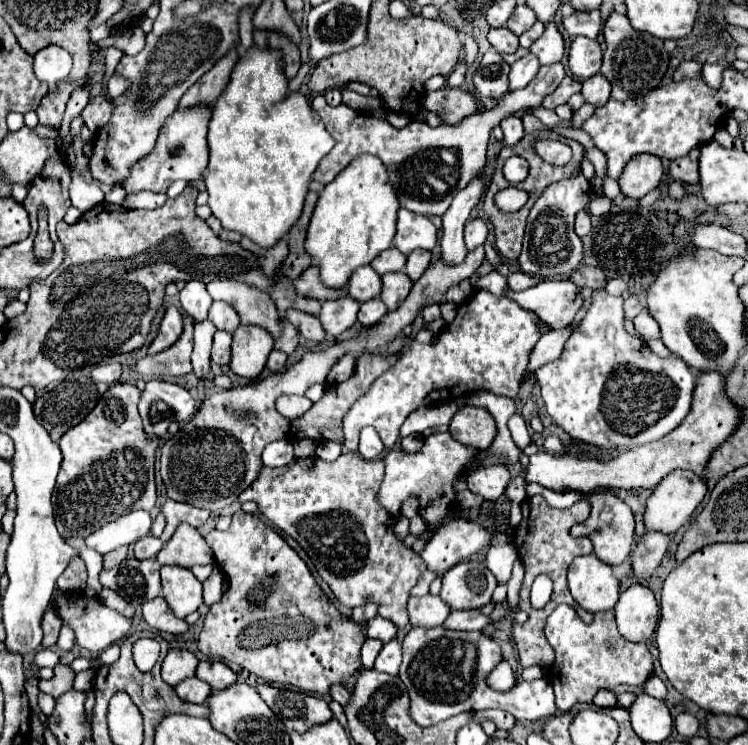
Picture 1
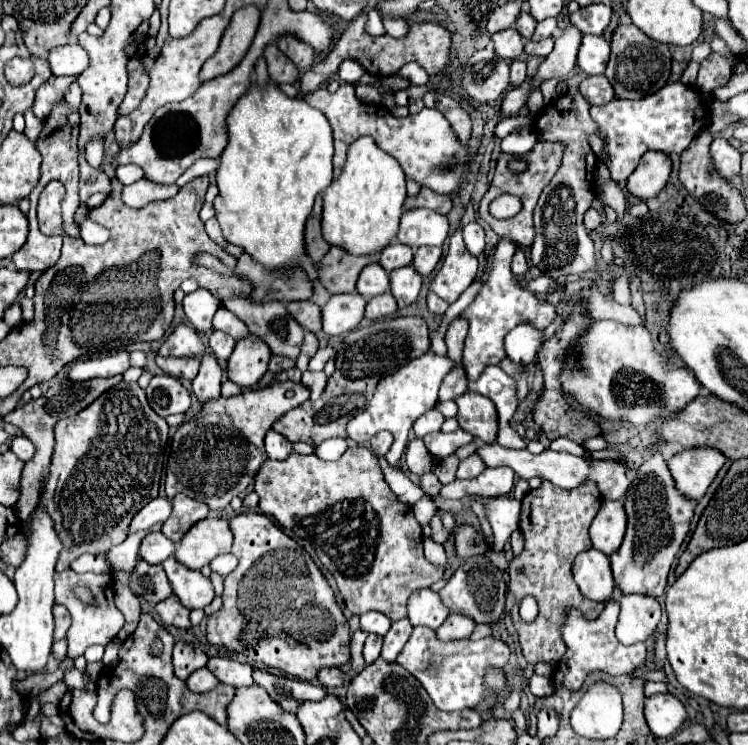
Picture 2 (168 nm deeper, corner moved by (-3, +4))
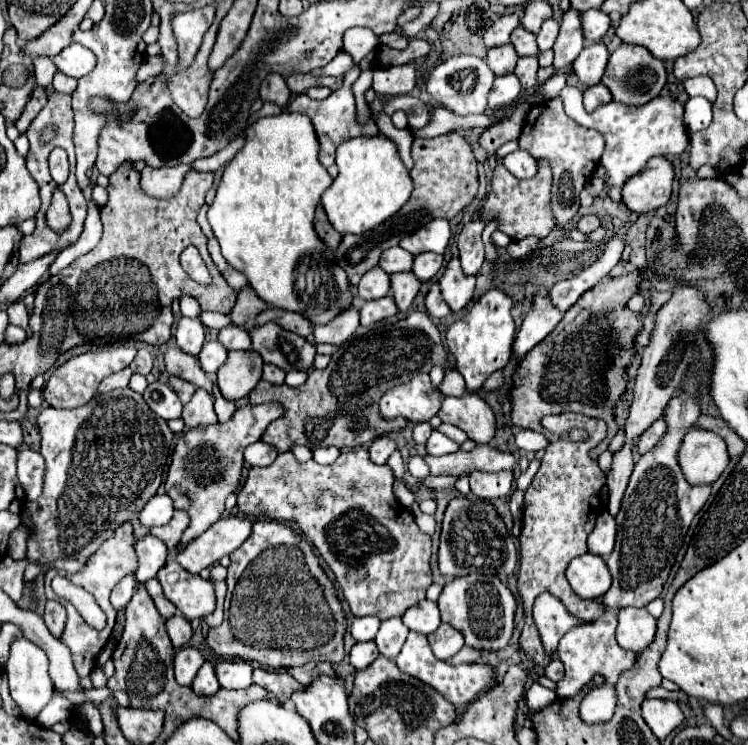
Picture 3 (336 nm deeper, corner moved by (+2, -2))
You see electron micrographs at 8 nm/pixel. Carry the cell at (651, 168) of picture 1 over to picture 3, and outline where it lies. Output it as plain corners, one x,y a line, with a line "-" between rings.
666,157
650,159
640,175
632,175
622,187
622,203
634,213
650,213
666,205
672,195
674,167

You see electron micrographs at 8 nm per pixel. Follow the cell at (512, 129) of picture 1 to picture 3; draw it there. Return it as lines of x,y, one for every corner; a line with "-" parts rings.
522,149
506,155
506,157
502,159
502,163
504,163
504,167
506,167
514,177
518,177
518,179
530,179
530,177
534,177
536,171
538,171
536,159
532,159
532,155
528,155
528,153
522,151

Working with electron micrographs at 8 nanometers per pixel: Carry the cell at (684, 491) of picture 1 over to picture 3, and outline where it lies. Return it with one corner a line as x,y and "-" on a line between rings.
692,427
684,435
678,459
688,483
692,485
714,483
730,461
724,439
708,429
698,427

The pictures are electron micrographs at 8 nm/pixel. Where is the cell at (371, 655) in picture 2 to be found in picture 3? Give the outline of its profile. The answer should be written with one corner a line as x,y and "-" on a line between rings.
374,641
354,643
354,647
352,647
352,651
350,651
350,663
352,663
356,669
368,667
376,657
378,657
378,647
376,647

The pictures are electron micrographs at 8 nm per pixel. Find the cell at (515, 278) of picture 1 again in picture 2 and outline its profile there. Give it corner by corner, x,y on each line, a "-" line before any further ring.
515,253
515,257
513,257
513,265
511,265
511,271
513,271
513,275
517,275
517,277
521,277
521,275
525,275
525,273
529,271
523,253

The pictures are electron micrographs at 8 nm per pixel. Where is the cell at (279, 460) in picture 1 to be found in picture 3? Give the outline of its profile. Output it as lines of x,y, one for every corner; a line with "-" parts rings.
256,441
252,443
246,451
244,451
244,461
252,467
266,467
270,465
274,459
278,457
278,451
274,447
270,447
264,441

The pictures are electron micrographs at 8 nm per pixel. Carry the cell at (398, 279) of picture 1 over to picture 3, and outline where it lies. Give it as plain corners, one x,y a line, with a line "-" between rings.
410,271
408,273
396,273
390,279
392,279
392,297
394,297
398,309
406,311
412,305
416,293
420,291
420,281

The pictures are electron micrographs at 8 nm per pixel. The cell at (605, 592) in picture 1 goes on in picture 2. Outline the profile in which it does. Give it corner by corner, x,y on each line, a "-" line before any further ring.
597,549
583,551
573,561
573,577
579,591
593,601
609,601
615,589
611,561

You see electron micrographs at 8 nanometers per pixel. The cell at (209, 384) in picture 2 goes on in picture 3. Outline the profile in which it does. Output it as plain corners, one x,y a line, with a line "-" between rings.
196,389
192,401
184,405
182,421
184,421
186,429
206,427
206,425
218,423
216,421
216,413
214,413
214,401
204,389

